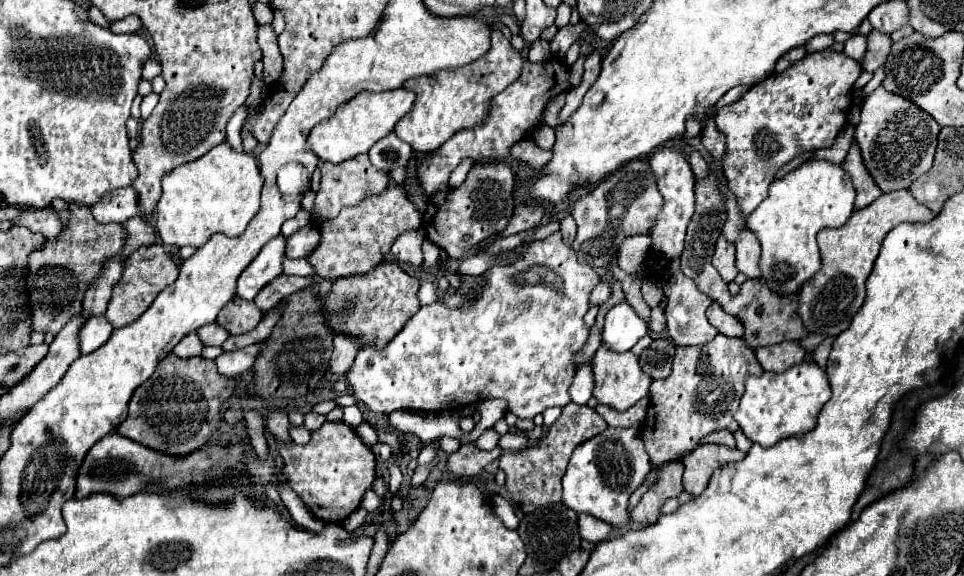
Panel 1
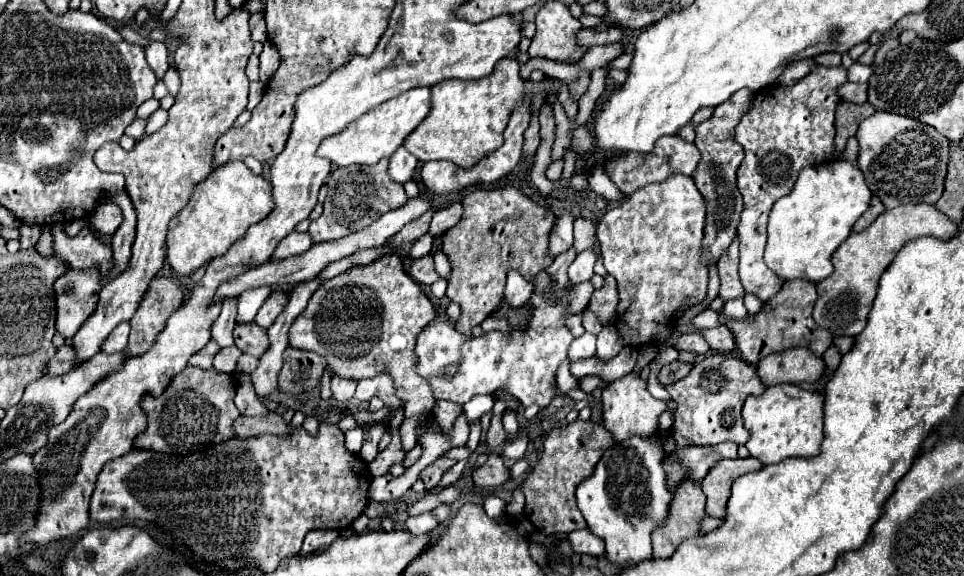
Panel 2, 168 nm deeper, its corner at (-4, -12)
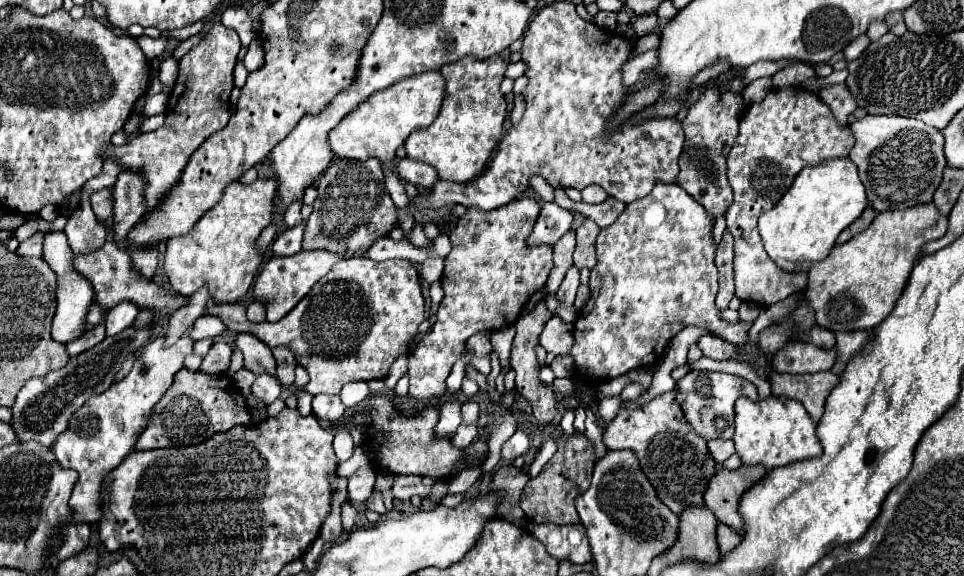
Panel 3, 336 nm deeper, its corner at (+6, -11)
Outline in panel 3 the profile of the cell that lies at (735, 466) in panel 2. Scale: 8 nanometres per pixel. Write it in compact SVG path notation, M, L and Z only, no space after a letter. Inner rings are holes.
M742 466L740 470L726 470L720 468L710 480L706 488L706 508L714 512L714 516L722 522L734 528L738 534L744 532L744 520L738 514L738 504L740 498L744 496L746 490L750 490L756 482L760 482L766 476L766 468L762 466Z

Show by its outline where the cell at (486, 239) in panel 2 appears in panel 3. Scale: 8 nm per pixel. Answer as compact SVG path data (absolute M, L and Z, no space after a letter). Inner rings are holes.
M520 198L502 206L498 210L482 212L478 208L470 208L464 218L460 218L458 226L452 230L450 240L454 244L450 256L444 260L442 288L446 292L440 308L436 312L436 322L430 334L424 334L416 348L410 352L410 394L418 400L436 402L446 392L446 378L454 366L454 362L464 352L464 342L476 332L494 332L506 326L514 326L520 318L520 310L532 298L532 294L542 288L552 270L552 246L528 246L528 236L536 224L540 206L534 198Z

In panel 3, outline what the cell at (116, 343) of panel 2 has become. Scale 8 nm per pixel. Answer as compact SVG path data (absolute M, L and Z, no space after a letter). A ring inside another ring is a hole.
M122 302L122 304L116 304L114 308L110 308L106 312L106 336L116 336L124 328L128 328L134 322L134 318L138 316L138 312L140 312L140 308L134 302Z

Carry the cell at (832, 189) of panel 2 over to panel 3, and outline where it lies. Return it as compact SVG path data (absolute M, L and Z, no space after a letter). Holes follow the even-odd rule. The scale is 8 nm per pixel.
M830 158L816 166L802 168L782 200L760 216L758 230L768 256L780 268L788 272L808 272L830 254L840 232L848 228L866 206L866 190L858 178L856 164L850 158Z

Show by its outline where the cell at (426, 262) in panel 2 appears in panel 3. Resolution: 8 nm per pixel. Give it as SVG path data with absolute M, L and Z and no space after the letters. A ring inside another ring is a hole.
M428 258L428 260L424 260L424 264L422 264L422 268L420 268L422 272L422 280L426 280L428 284L432 284L432 282L436 282L436 280L440 280L442 278L442 270L444 270L444 260L442 258Z

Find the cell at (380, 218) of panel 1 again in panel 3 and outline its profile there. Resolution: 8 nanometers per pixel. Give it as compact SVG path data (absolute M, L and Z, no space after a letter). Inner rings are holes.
M416 224L414 230L410 232L410 242L412 242L416 248L426 248L426 246L432 244L432 242L426 238L426 234L424 234L424 230L422 230L420 224Z

